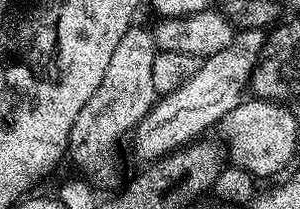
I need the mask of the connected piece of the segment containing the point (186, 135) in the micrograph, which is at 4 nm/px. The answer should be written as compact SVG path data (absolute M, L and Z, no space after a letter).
M244 29L235 32L234 41L228 43L228 47L224 47L224 51L216 51L216 55L205 58L202 66L196 71L196 75L192 75L192 79L188 79L179 89L165 94L161 99L155 100L153 109L146 114L145 119L138 124L134 141L134 149L143 157L143 162L149 163L164 157L168 153L175 152L193 142L195 139L201 138L205 129L217 126L224 119L224 115L228 115L228 111L232 111L244 99L245 91L251 84L255 69L258 68L260 58L263 56L266 45L267 34L260 29Z

